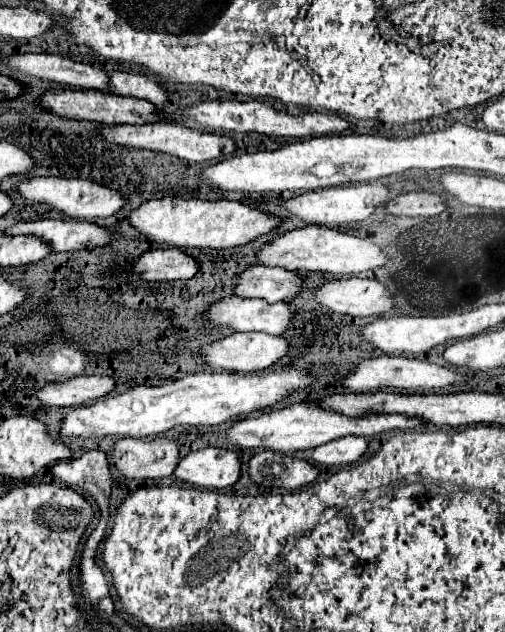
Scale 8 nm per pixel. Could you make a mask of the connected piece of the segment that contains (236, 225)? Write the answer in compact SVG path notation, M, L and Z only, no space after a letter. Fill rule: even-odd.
M164 197L152 199L140 205L140 209L130 215L132 225L148 235L154 243L168 243L174 247L198 247L198 249L226 249L236 245L246 245L260 235L270 233L282 225L282 217L250 207L246 203L234 201L200 201L200 199L182 199L182 197Z

